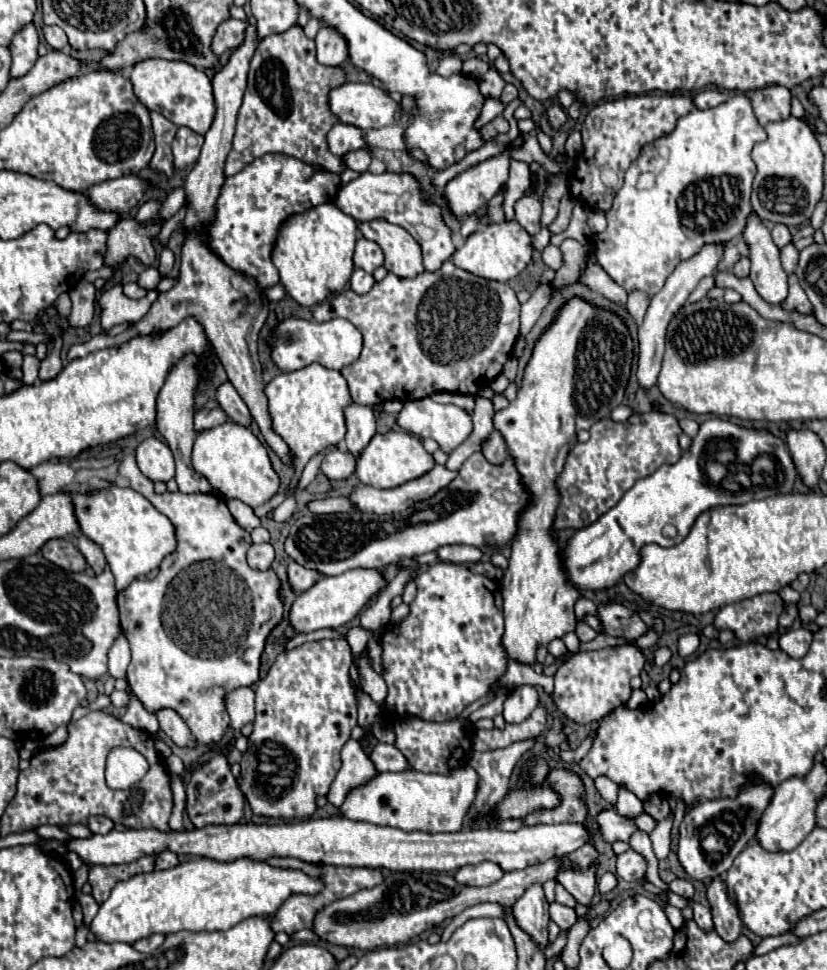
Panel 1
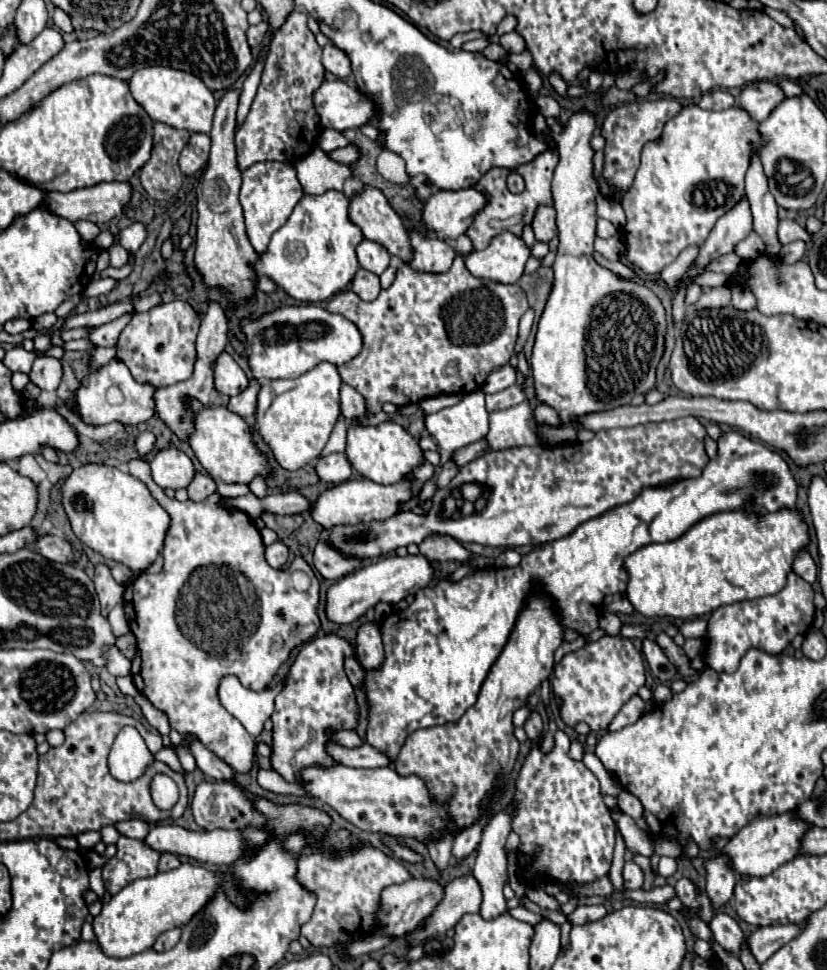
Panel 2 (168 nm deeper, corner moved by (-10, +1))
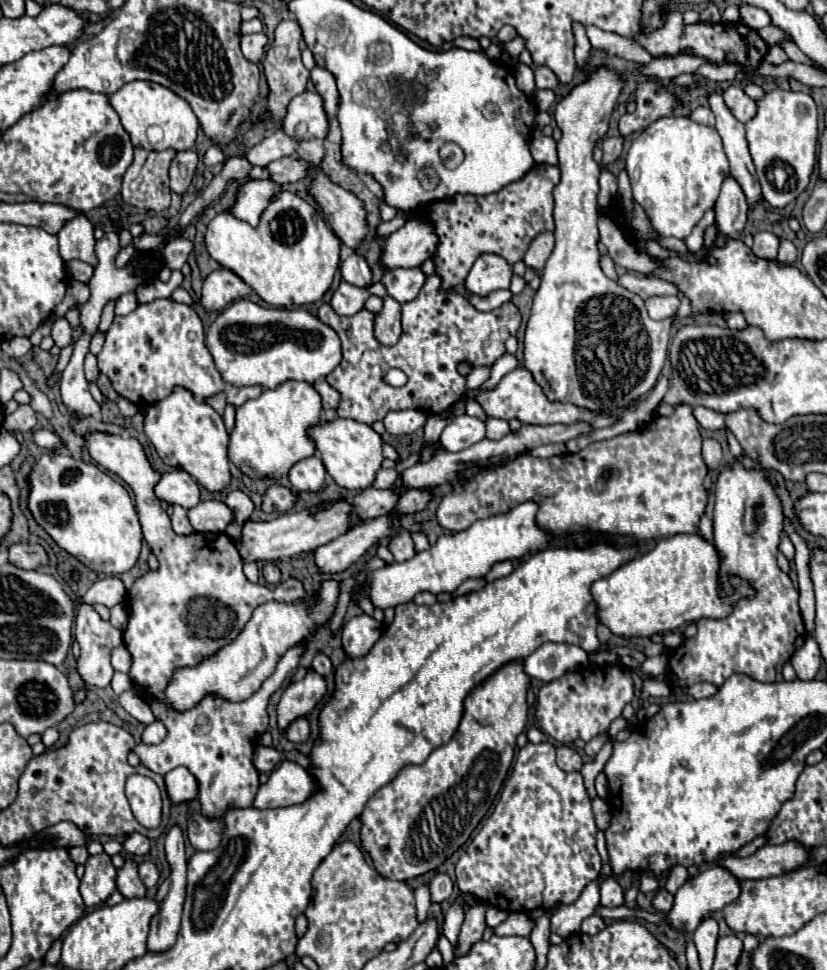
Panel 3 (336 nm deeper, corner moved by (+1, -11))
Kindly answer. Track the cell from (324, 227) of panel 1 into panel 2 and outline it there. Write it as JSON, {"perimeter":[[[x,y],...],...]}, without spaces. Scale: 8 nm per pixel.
{"perimeter":[[[339,191],[303,195],[285,225],[273,233],[267,251],[257,253],[257,261],[249,263],[251,269],[257,275],[267,275],[293,299],[305,303],[325,301],[343,291],[359,269],[355,247],[363,241],[361,229],[349,223],[347,207],[349,199]]]}

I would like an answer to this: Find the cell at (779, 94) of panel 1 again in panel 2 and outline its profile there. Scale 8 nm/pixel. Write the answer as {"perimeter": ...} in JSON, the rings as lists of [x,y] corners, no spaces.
{"perimeter":[[[753,81],[741,89],[739,95],[739,105],[755,119],[767,119],[773,107],[781,103],[783,91],[777,87],[775,81]]]}

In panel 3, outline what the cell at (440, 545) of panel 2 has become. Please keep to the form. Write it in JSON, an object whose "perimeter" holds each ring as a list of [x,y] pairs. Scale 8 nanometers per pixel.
{"perimeter":[[[400,529],[400,535],[392,537],[388,541],[388,549],[392,551],[396,561],[406,561],[406,559],[412,559],[416,555],[414,541],[412,541],[412,537],[410,537],[410,533],[406,529]]]}

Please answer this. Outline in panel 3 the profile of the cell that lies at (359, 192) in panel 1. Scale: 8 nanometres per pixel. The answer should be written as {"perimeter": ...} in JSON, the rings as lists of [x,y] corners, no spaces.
{"perimeter":[[[396,267],[394,271],[386,271],[382,277],[382,283],[388,289],[388,295],[394,297],[398,303],[416,299],[424,281],[426,281],[426,275],[422,273],[420,267],[412,267],[412,269]]]}

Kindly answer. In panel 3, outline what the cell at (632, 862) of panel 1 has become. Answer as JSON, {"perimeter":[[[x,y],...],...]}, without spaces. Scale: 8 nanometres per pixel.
{"perimeter":[[[608,877],[602,885],[600,885],[600,905],[602,907],[618,907],[624,905],[624,889],[620,887],[620,883],[614,877]]]}

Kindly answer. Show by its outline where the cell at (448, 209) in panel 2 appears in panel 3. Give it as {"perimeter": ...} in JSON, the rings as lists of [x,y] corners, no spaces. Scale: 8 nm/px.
{"perimeter":[[[408,219],[404,227],[388,237],[382,265],[384,269],[418,267],[426,259],[434,257],[436,249],[438,237],[434,235],[434,227],[430,227],[430,223],[422,223],[422,219]]]}

